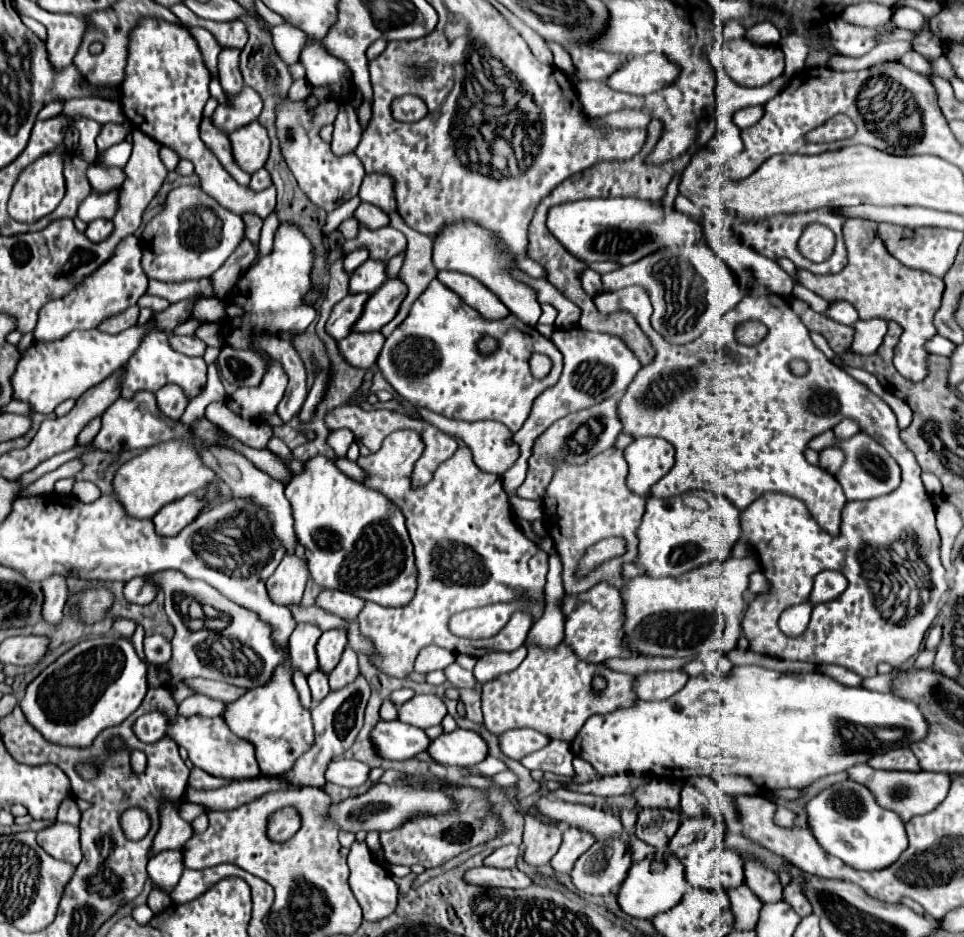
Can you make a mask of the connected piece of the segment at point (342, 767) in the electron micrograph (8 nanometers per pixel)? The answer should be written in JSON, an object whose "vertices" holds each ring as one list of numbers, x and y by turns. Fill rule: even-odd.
{"vertices":[[334,760,326,770,326,780,346,788,358,788,368,782,370,770,372,768,368,764,362,764,358,760]]}

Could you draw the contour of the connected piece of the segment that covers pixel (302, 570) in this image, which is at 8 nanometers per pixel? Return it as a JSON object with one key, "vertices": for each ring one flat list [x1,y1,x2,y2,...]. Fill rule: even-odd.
{"vertices":[[284,556,282,562,278,564,276,572,266,582,270,600,274,600,274,604,282,604,282,606,298,604,302,600,306,580,308,580,306,564,296,556]]}

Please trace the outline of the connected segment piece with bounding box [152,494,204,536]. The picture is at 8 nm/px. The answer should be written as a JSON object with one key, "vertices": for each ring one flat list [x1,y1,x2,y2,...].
{"vertices":[[188,494,184,496,182,500,176,500,176,502,170,502,166,504,154,518,154,528,160,536,174,536,178,534,184,526,188,526,196,516,198,512,204,508,204,502,194,496,194,494]]}

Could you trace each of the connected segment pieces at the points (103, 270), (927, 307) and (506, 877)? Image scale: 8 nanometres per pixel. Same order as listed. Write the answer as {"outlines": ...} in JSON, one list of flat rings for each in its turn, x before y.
{"outlines":[[[126,236,122,244,118,244,118,252,114,252,112,260,98,266,74,292,68,292,66,298,52,300,40,310,38,324,34,328,34,340,60,340,72,330,90,330,96,328,104,318,118,314,138,302,140,296,146,294,148,278,140,266,140,242,136,236]],[[850,218,844,228,844,242,848,250,848,264,834,276,814,276,806,270,796,270,796,280,808,290,816,292,824,300,848,300,860,314,860,320,894,320,902,326,902,337,894,350,893,364,896,370,912,380,920,382,926,376,924,342,936,334,932,316,940,308,944,280,930,276,928,272,904,268,886,252,882,238,878,236,878,222,866,218]],[[478,866,466,872,464,880,474,886,482,888,528,888,532,880,520,872,518,868,514,870,500,870,500,868,488,868,488,866]]]}

